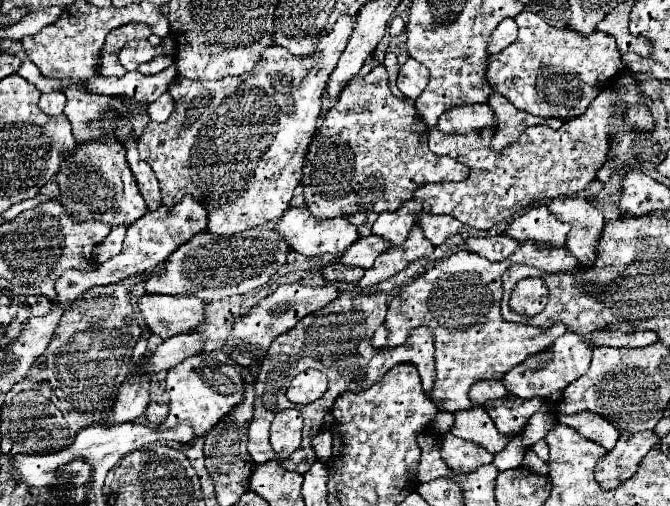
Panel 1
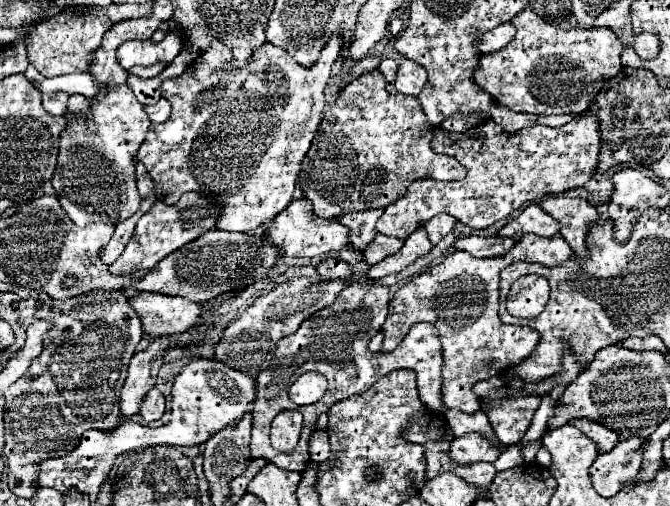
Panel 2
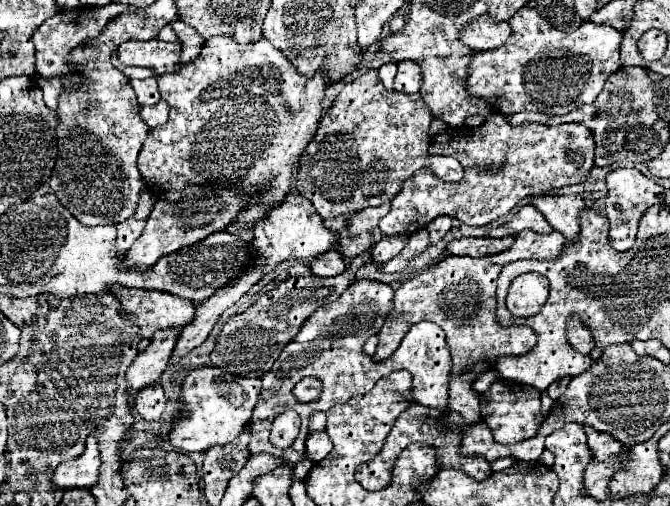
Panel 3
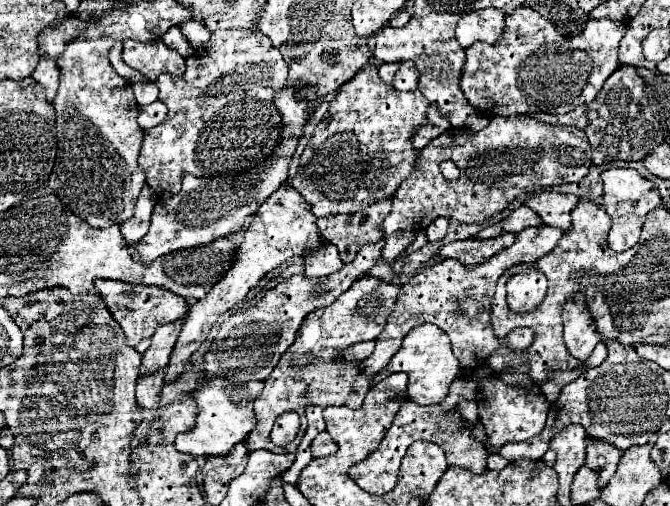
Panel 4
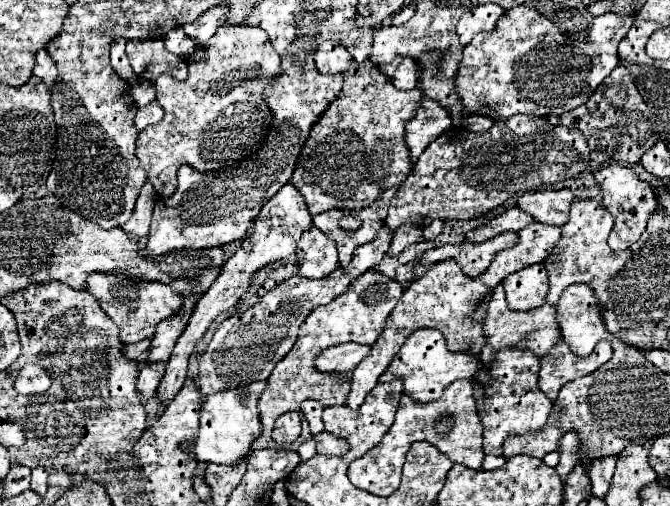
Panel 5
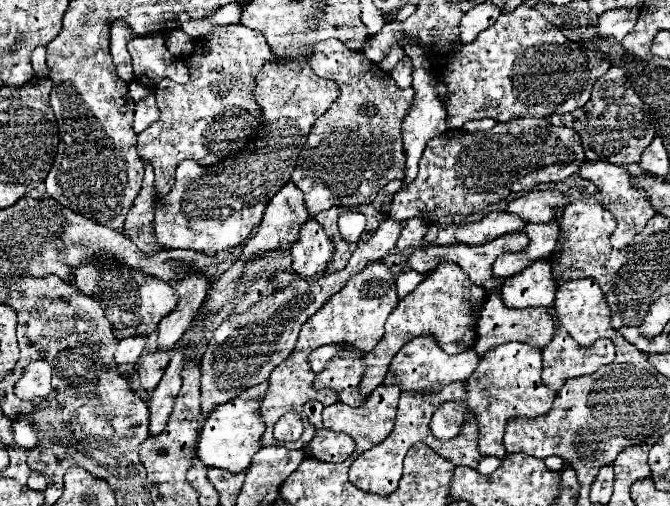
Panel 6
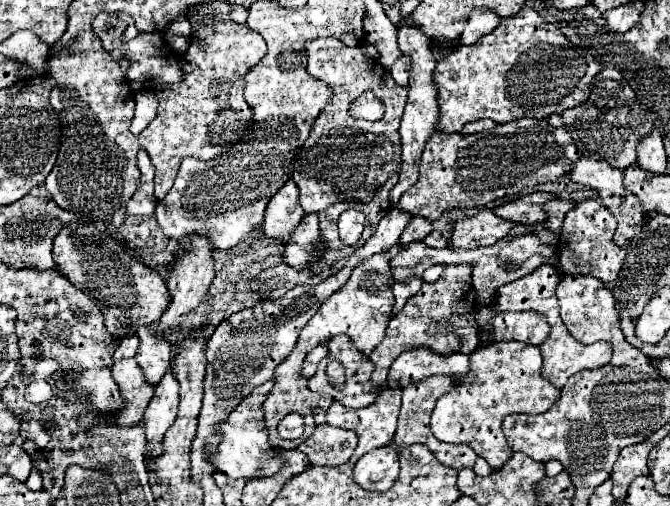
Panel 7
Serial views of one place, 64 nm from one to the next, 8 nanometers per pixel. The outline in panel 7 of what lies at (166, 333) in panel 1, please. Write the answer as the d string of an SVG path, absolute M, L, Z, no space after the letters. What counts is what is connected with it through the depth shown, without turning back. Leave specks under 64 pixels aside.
M82 218L78 226L62 226L60 234L54 238L52 254L60 272L96 302L104 316L106 330L120 340L132 336L140 326L158 324L162 312L170 304L170 292L156 270L138 262L126 246L112 238L116 234L118 230L116 226L110 226L110 222Z

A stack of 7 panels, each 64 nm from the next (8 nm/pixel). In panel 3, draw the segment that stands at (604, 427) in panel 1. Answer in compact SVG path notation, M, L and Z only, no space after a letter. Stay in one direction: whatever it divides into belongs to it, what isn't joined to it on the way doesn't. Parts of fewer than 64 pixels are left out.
M584 426L584 430L586 430L586 436L588 436L588 444L590 444L590 452L592 452L592 462L608 462L610 458L620 454L622 446L610 434L596 432L590 426Z

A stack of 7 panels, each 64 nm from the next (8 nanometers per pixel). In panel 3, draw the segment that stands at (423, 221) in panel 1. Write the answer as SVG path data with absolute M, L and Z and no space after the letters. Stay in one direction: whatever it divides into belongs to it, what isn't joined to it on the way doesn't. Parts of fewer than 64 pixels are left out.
M438 216L428 224L428 232L430 232L430 242L436 244L438 240L442 240L446 236L446 232L452 226L452 218L450 216Z

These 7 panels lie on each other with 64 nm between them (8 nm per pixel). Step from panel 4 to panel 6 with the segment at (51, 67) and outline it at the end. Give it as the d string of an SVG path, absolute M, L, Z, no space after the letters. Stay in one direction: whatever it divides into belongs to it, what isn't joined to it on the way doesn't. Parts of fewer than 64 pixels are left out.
M44 46L34 48L34 50L32 50L32 58L30 58L30 60L32 60L32 68L34 68L36 76L46 78L46 76L50 74L48 64L46 64L46 48L44 48Z

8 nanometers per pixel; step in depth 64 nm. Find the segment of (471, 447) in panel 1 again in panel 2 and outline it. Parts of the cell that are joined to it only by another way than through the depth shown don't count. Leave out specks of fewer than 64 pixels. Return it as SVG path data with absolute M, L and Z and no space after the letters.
M466 434L462 438L454 438L450 446L450 458L458 464L474 464L474 462L496 462L504 452L504 446L494 446L482 438L482 434Z

